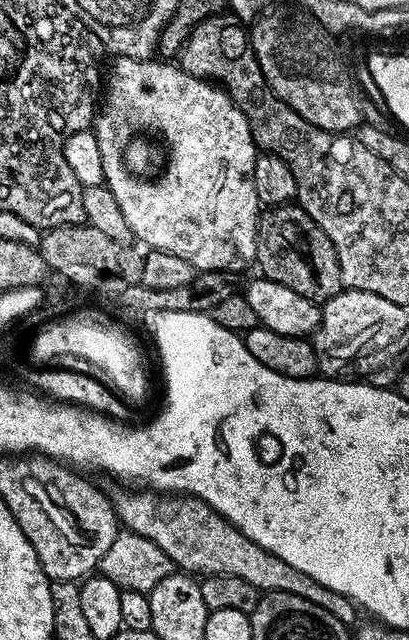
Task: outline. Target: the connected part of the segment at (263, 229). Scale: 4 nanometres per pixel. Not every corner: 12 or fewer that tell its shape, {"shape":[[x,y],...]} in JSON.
{"shape":[[294,202],[259,215],[256,268],[315,302],[344,288],[328,234]]}

